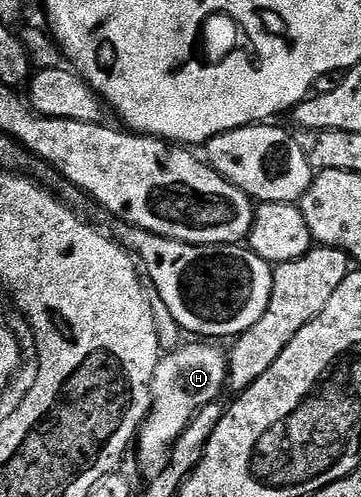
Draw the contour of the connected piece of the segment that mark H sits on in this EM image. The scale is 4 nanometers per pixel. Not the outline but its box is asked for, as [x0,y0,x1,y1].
[137,342,229,477]

